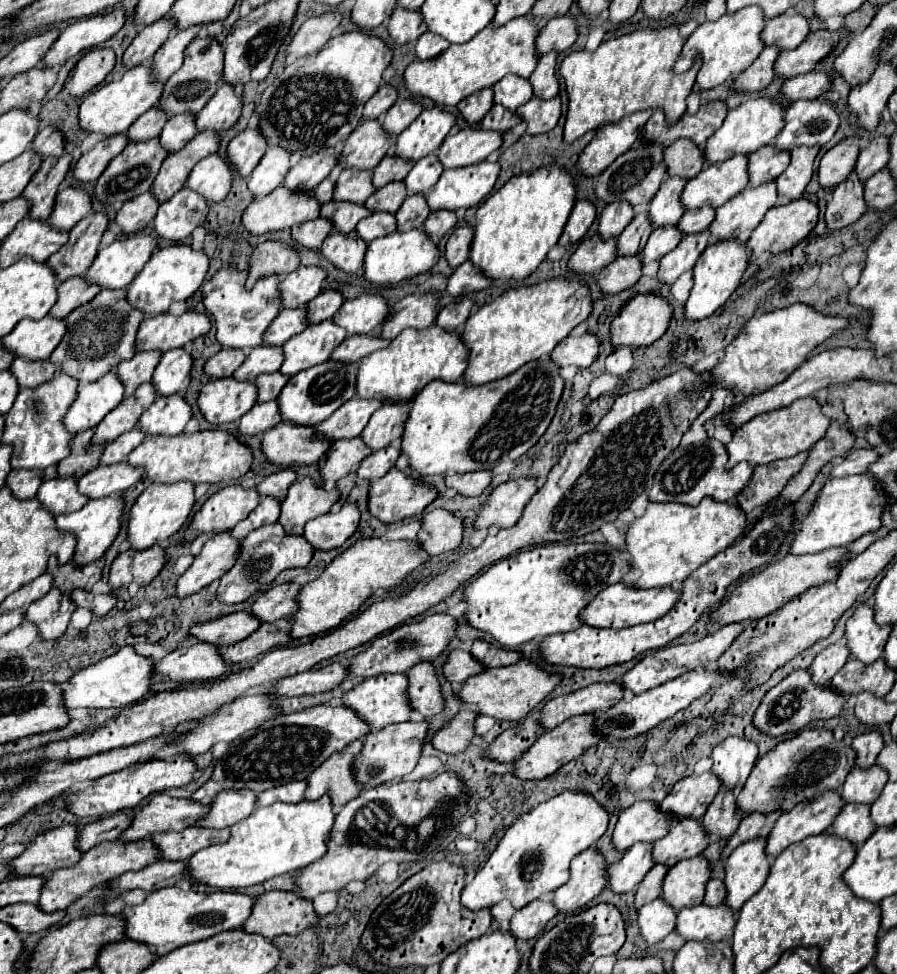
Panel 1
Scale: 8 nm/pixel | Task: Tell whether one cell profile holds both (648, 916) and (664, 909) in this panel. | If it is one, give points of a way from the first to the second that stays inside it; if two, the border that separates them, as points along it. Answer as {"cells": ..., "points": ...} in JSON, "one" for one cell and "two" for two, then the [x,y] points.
{"cells":"one","points":[[656,916]]}

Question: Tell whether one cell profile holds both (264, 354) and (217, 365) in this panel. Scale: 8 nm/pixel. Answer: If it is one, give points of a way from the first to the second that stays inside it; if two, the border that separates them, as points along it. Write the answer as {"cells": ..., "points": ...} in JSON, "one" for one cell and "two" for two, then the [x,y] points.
{"cells":"two","points":[[233,377],[234,372],[238,370],[238,368],[244,363],[244,360],[247,358],[247,352]]}

